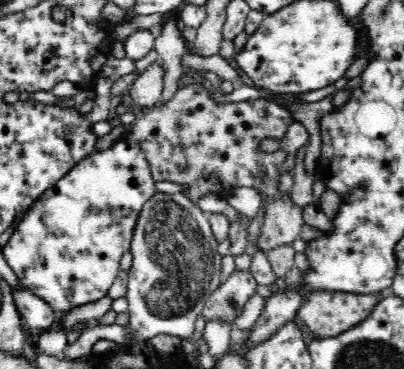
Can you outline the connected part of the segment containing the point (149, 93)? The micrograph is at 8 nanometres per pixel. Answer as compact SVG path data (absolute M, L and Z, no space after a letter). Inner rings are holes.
M156 60L139 73L128 92L138 106L151 107L161 100L163 87L164 68Z

